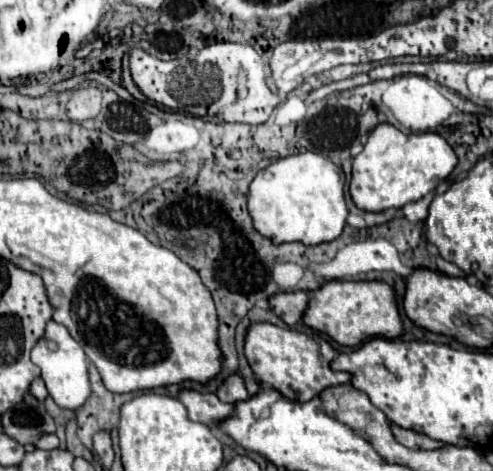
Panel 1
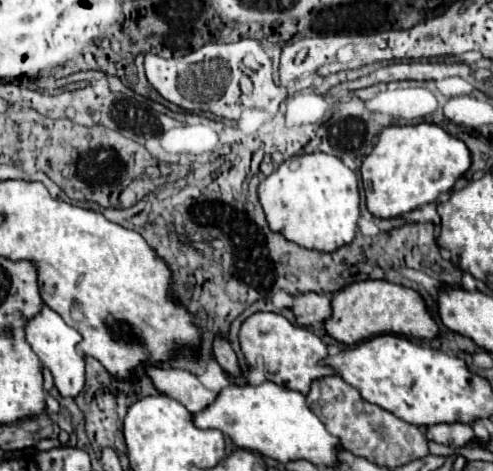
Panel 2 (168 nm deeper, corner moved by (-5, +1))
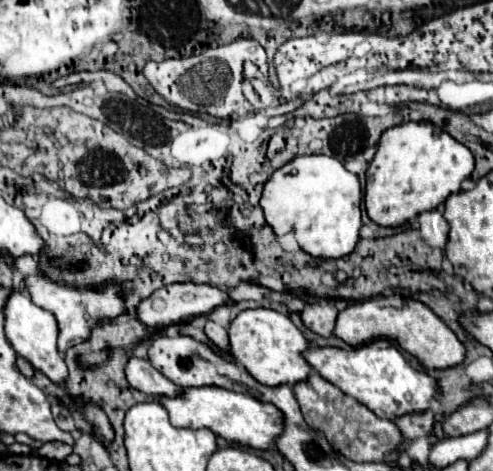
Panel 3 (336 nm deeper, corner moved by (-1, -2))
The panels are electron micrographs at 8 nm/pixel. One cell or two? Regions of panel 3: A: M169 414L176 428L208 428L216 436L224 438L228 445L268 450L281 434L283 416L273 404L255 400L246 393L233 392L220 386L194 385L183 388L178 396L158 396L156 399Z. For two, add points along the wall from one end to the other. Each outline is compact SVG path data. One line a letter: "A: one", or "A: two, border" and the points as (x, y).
A: one

